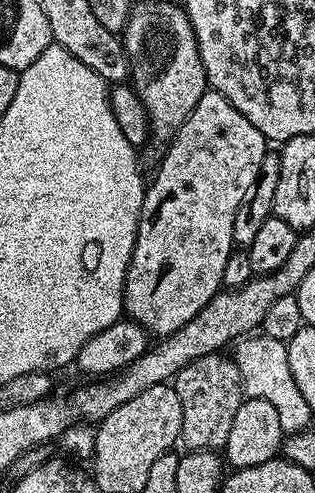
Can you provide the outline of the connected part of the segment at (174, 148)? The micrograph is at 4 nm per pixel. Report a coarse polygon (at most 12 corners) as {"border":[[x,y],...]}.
{"border":[[216,91],[146,186],[122,304],[175,334],[223,289],[266,137]]}

